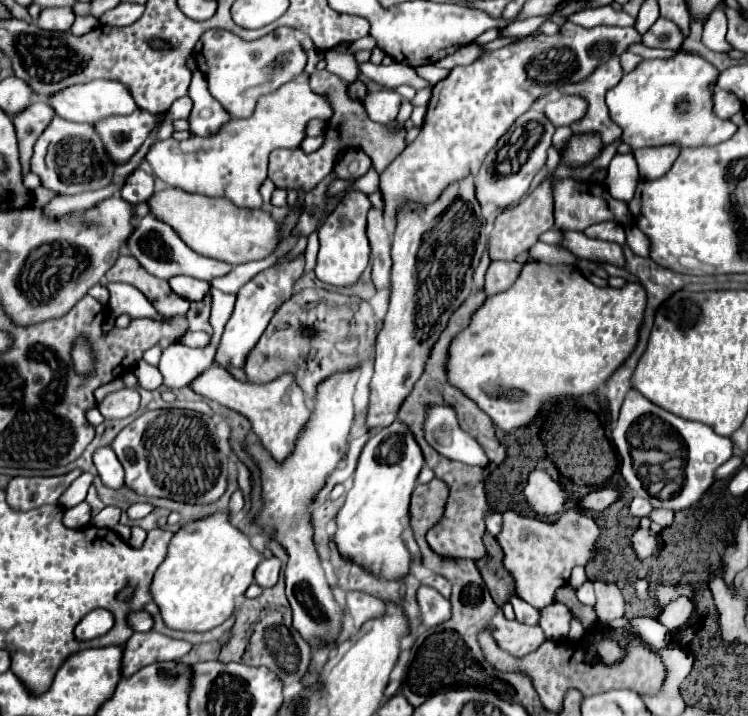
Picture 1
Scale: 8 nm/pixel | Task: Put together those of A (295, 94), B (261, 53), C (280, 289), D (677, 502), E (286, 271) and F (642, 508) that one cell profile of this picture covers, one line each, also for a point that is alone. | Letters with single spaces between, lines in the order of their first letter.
A
B
C E
D
F

